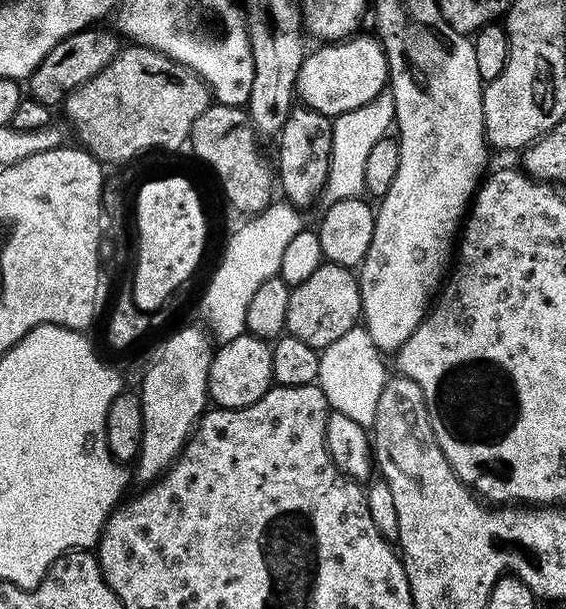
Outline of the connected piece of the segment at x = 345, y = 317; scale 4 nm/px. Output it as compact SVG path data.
M322 263L302 285L292 286L289 293L284 332L295 339L303 339L303 343L307 343L307 347L315 347L319 351L331 347L331 343L335 343L335 339L347 335L347 331L356 328L362 320L361 282L353 269Z

